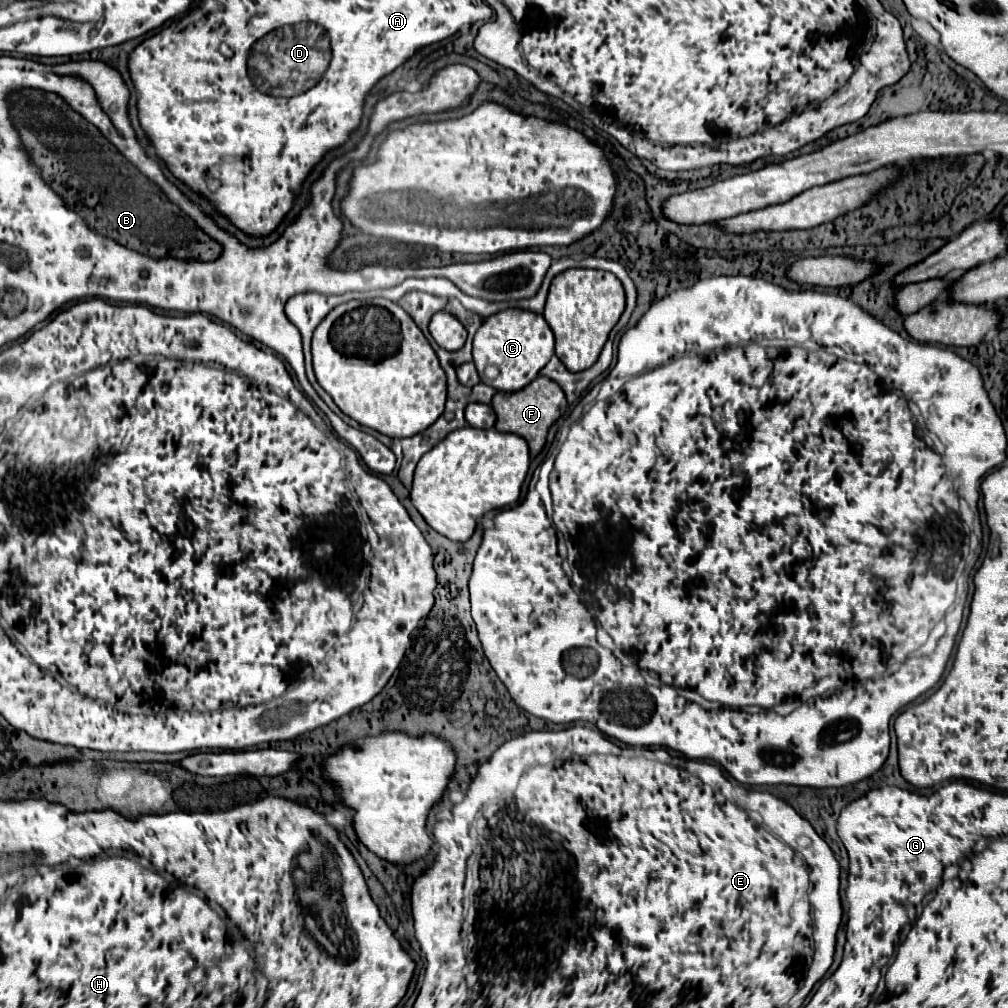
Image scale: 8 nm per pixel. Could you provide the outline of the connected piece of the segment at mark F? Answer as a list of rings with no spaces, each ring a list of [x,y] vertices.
[[[538,376],[534,382],[518,392],[496,392],[492,398],[492,408],[496,412],[496,430],[522,436],[528,442],[532,456],[540,454],[546,444],[546,434],[550,426],[566,412],[566,406],[568,404],[562,388],[546,376]]]

